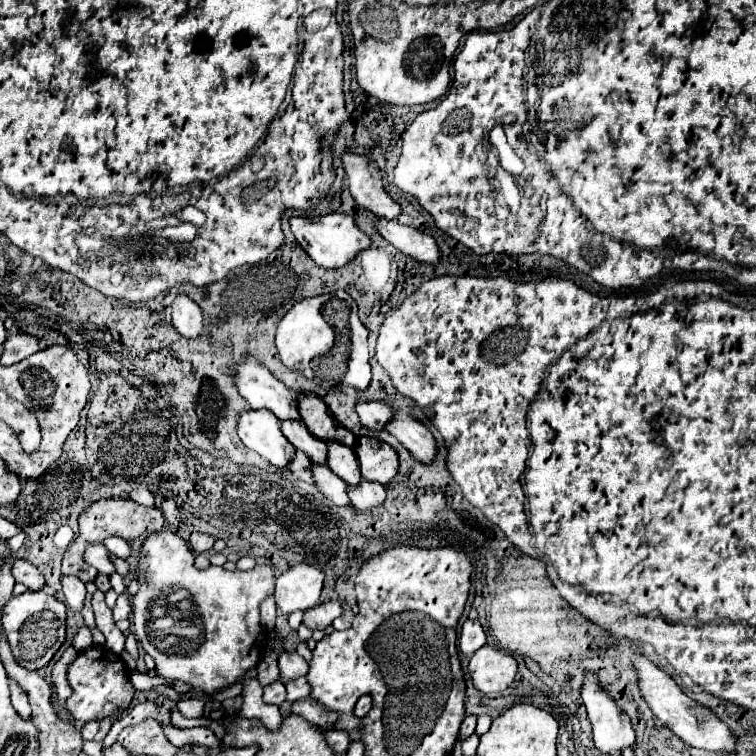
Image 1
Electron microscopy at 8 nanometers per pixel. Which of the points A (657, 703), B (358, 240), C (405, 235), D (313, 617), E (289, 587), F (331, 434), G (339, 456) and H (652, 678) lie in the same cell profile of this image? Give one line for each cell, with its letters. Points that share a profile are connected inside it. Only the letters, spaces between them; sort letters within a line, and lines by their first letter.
A H
B
C
D
E
F
G

